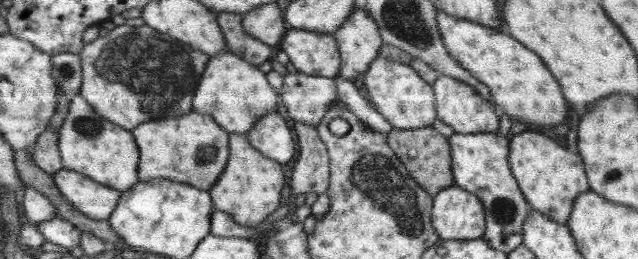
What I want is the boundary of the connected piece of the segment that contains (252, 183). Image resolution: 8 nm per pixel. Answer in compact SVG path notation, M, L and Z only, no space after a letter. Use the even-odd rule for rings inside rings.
M231 133L230 151L234 151L234 159L230 159L226 175L222 175L222 179L218 179L218 187L210 191L210 195L214 195L214 207L231 215L238 225L256 227L258 223L265 222L280 205L284 187L282 167L250 144L247 134Z

